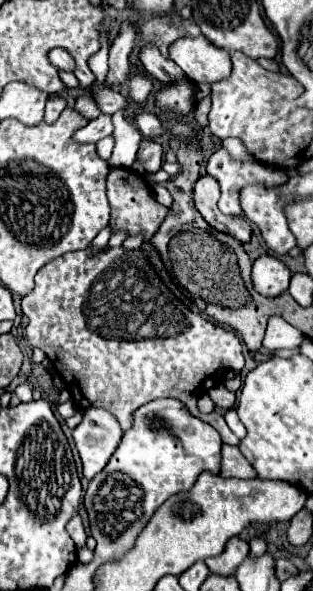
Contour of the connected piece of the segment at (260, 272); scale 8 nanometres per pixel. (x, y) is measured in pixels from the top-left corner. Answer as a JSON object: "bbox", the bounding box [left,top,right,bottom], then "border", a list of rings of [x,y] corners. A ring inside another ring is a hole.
{"bbox":[251,255,291,297],"border":[[[261,255],[253,263],[251,281],[255,291],[263,297],[277,297],[283,291],[287,291],[289,279],[291,279],[291,271],[287,269],[287,265],[283,265],[279,259],[271,255]]]}

